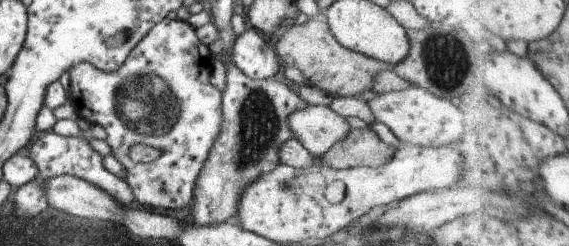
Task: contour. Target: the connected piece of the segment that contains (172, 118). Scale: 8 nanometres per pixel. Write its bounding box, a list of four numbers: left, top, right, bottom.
[68,19,221,209]

